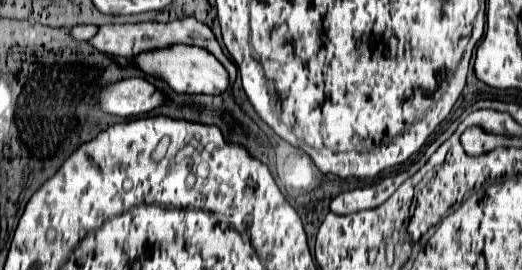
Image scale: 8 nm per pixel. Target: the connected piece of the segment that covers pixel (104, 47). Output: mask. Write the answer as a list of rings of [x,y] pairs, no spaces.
[[[183,18],[183,20],[175,20],[175,22],[167,22],[167,24],[159,24],[159,22],[141,22],[141,24],[109,24],[109,26],[99,26],[99,32],[95,34],[95,38],[89,40],[89,44],[105,54],[113,54],[113,56],[135,56],[139,52],[145,50],[155,50],[155,48],[165,48],[165,46],[173,46],[173,44],[191,44],[191,46],[199,46],[205,48],[207,52],[211,52],[227,70],[229,78],[235,80],[237,76],[237,68],[233,66],[233,62],[223,54],[215,34],[211,32],[211,28],[207,24],[197,22],[195,18]]]

